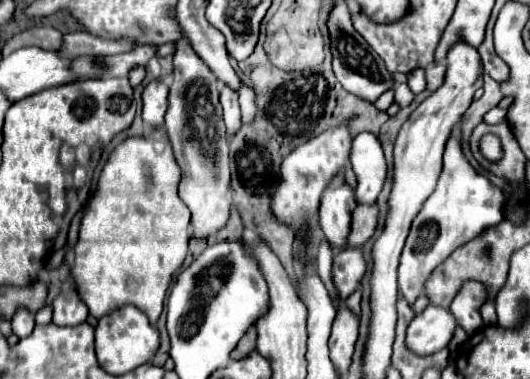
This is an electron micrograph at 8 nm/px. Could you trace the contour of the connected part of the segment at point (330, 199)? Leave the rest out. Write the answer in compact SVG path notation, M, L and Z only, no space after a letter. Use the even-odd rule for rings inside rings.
M336 175L330 181L330 187L326 187L326 191L322 193L318 207L320 229L324 237L330 241L330 245L336 249L344 249L354 207L356 201L352 187L346 187L346 183L342 183L342 175Z

